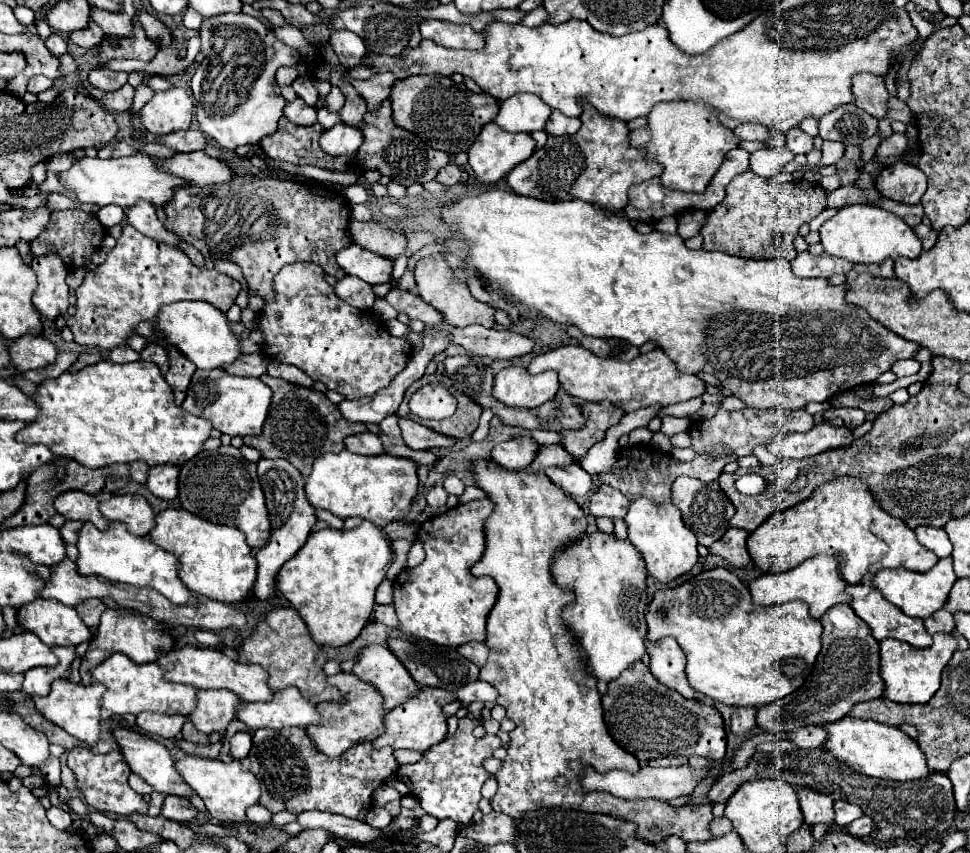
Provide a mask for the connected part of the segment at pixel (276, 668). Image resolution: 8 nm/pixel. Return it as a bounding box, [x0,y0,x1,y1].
[239,608,343,704]

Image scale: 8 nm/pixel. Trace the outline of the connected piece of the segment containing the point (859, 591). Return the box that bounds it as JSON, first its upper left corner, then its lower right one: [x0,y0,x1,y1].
[847,584,933,648]

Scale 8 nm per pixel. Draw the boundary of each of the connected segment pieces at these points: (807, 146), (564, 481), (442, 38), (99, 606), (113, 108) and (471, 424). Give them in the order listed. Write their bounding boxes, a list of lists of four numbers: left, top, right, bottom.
[[787,128,813,154],[545,464,593,496],[419,20,485,48],[75,600,107,628],[83,80,135,112],[397,388,483,440]]

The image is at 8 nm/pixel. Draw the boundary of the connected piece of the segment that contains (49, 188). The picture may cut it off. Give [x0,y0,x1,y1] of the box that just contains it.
[39,172,75,201]

